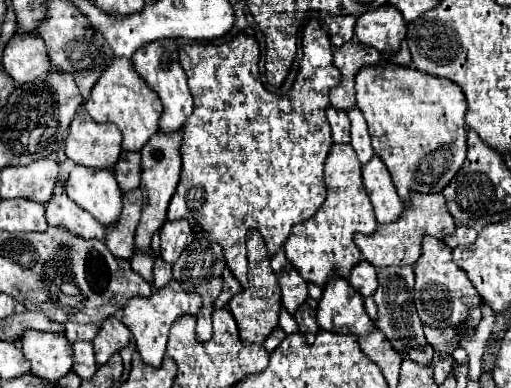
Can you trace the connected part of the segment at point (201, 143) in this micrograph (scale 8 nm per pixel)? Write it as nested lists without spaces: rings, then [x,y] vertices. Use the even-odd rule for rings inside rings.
[[[311,20],[303,30],[303,60],[297,80],[287,96],[277,96],[265,90],[259,72],[259,44],[253,36],[239,34],[231,42],[209,44],[201,48],[185,46],[181,48],[181,66],[189,80],[189,90],[195,100],[191,116],[183,126],[183,172],[179,186],[171,198],[167,220],[185,218],[193,228],[201,228],[225,250],[227,268],[231,274],[247,286],[247,256],[245,240],[251,228],[259,230],[267,244],[269,256],[285,244],[289,230],[309,220],[325,202],[325,182],[323,164],[333,146],[329,122],[325,118],[325,108],[329,106],[331,88],[339,86],[341,72],[333,66],[333,48],[327,32],[317,20]]]

